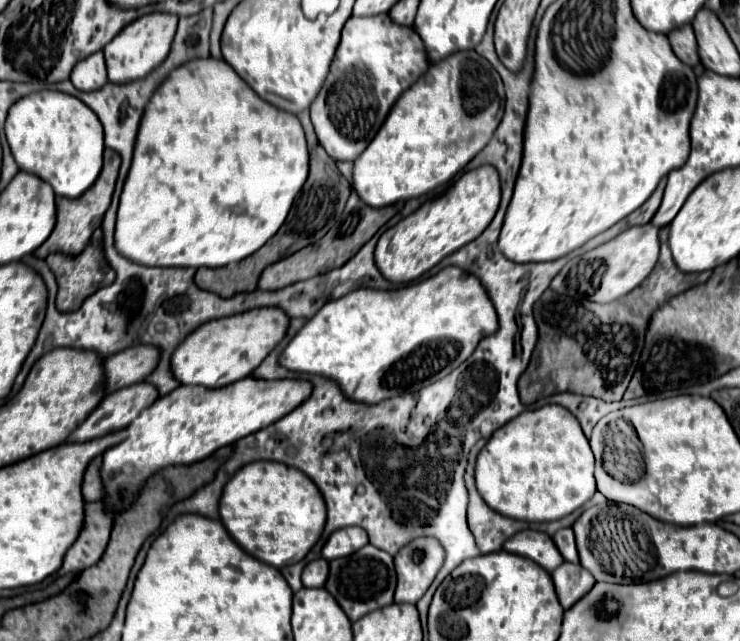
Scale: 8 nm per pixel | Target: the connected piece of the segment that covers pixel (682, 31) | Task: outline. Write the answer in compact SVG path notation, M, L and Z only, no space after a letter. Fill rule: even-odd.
M683 25L679 29L673 29L671 33L667 33L667 39L671 43L673 53L689 67L699 65L699 57L697 57L697 43L695 43L695 35L691 25Z

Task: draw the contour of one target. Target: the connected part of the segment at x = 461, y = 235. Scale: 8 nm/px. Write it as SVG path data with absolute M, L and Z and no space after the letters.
M481 165L465 171L443 195L425 201L417 211L403 217L397 225L389 227L377 241L375 263L383 275L393 283L409 283L419 279L443 257L461 249L477 239L497 213L501 199L501 183L495 167Z

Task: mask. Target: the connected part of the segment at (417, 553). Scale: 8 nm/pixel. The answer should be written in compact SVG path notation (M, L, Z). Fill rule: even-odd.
M417 537L395 555L395 603L417 603L443 567L445 549L435 537Z

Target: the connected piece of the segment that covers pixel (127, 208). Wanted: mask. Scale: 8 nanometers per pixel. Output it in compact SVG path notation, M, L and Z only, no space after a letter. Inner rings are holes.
M195 59L189 63L179 65L169 73L169 77L155 89L147 109L141 117L139 133L135 139L135 151L131 169L127 173L123 193L119 199L117 211L117 227L115 227L115 247L123 257L131 257L131 261L141 265L159 265L159 267L223 267L229 263L239 263L241 259L255 253L263 247L283 225L303 181L307 179L307 165L309 165L309 151L303 127L293 113L277 109L275 105L263 101L237 73L227 65L223 59Z

